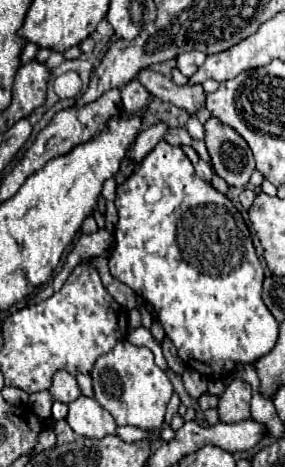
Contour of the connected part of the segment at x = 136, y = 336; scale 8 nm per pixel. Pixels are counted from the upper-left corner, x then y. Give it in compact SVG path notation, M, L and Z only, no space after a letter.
M144 326L134 328L134 330L130 330L128 340L130 340L132 344L136 344L136 346L146 346L146 348L150 348L150 350L154 352L154 356L156 356L156 364L158 364L162 370L168 370L166 360L164 360L164 356L162 356L162 348L160 348L160 344L152 338L150 330L146 330Z

